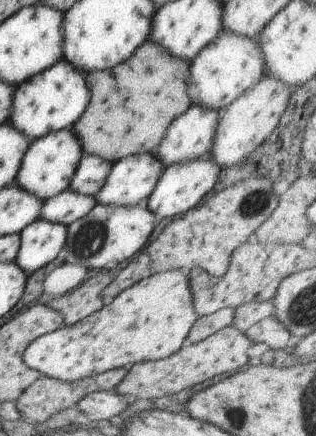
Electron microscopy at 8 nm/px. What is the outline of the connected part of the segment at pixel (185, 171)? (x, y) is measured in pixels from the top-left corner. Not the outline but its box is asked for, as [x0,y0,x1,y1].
[146,156,222,219]

